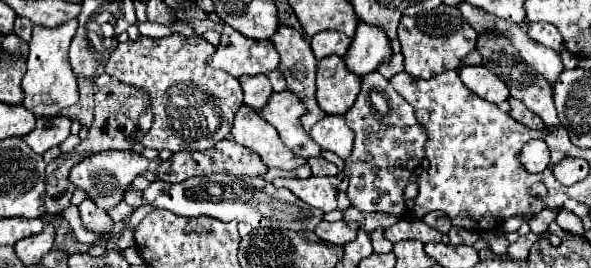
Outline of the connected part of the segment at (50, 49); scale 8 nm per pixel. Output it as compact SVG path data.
M70 19L58 27L44 27L34 25L32 39L30 39L30 53L28 53L28 71L22 79L24 89L24 103L26 109L32 109L34 115L54 117L60 113L60 109L70 107L78 103L78 85L76 75L68 61L68 47L76 33L78 19Z

